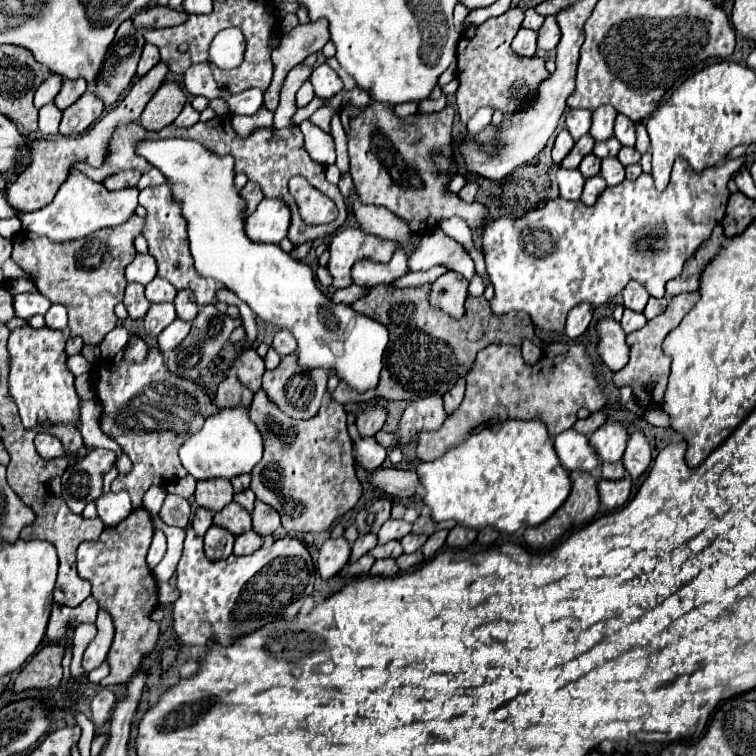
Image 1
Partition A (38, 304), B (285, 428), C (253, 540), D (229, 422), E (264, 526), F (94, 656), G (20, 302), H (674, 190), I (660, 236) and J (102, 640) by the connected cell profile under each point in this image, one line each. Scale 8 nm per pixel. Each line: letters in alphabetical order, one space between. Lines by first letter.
A G
B
C
D
E
F J
H I

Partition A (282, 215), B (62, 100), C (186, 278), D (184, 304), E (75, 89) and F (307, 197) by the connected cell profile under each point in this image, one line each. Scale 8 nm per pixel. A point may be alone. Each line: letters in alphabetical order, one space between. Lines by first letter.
A
B E
C
D
F

